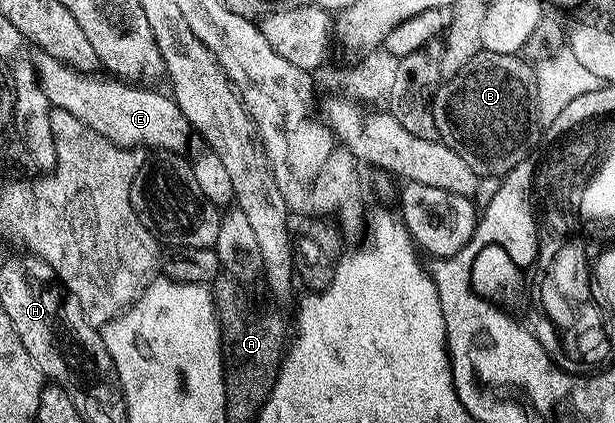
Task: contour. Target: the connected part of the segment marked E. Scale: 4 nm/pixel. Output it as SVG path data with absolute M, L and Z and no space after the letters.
M40 53L38 57L33 62L35 73L54 109L77 116L77 120L119 146L155 146L151 148L159 152L186 151L189 125L170 93L158 94L155 88L128 84L99 72L83 74L48 54Z

